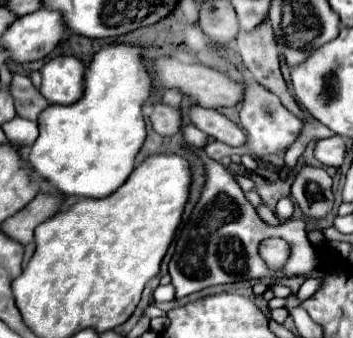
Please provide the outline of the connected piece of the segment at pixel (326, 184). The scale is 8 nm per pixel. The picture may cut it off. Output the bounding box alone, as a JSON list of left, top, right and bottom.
[292,166,332,218]

